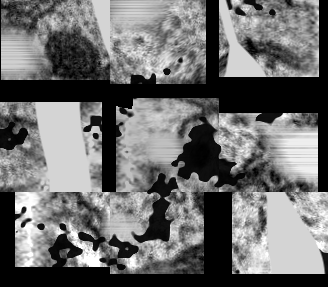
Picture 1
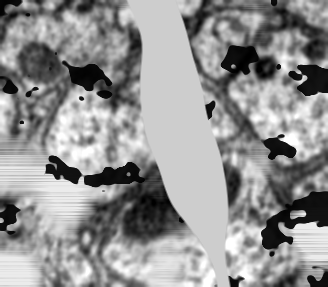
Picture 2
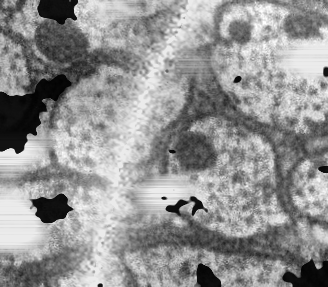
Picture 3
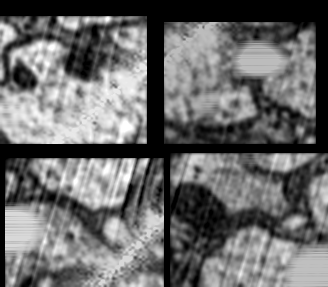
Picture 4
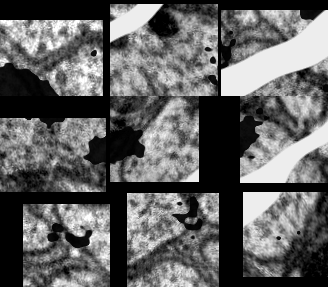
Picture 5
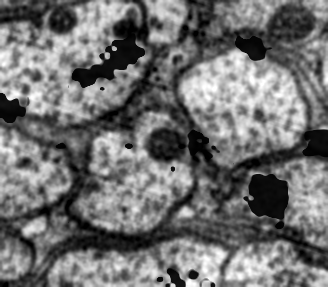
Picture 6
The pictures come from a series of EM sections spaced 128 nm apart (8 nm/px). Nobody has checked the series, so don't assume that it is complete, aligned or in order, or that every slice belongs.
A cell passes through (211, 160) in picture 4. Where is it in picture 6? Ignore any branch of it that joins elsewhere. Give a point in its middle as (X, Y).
(289, 0)

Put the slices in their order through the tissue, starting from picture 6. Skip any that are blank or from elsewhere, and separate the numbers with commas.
6, 3, 4, 1, 5, 2

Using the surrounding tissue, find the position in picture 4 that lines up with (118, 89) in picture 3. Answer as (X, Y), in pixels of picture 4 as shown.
(249, 249)

